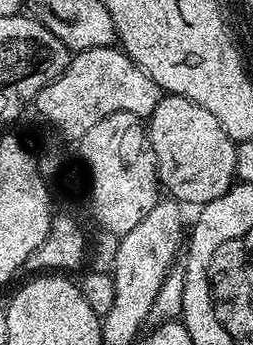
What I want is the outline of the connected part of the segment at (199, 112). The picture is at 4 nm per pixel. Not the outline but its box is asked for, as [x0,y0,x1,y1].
[149,94,236,205]

